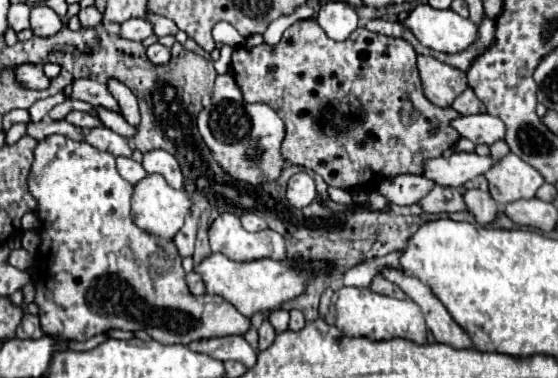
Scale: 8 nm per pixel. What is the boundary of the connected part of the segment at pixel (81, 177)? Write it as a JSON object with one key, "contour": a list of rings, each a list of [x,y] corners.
{"contour":[[[48,136],[42,142],[38,142],[36,152],[34,152],[34,164],[30,170],[30,178],[28,178],[28,186],[32,196],[38,200],[38,210],[36,214],[40,216],[40,236],[42,236],[42,244],[38,248],[36,254],[36,264],[32,270],[32,282],[36,286],[36,304],[40,308],[40,326],[44,330],[46,336],[56,336],[62,340],[78,340],[84,342],[96,334],[106,334],[110,330],[146,330],[154,340],[158,340],[160,344],[190,344],[192,340],[200,340],[200,338],[216,338],[216,336],[226,336],[226,334],[244,334],[248,330],[248,318],[242,316],[230,302],[222,300],[222,296],[192,296],[190,290],[186,288],[186,280],[184,280],[184,270],[182,270],[182,258],[174,246],[172,240],[164,240],[160,236],[148,234],[144,230],[140,230],[138,226],[132,224],[130,218],[130,198],[132,198],[132,184],[128,184],[126,180],[122,180],[122,176],[116,170],[116,158],[110,152],[102,152],[96,150],[94,146],[86,144],[86,142],[74,142],[66,136]]]}

